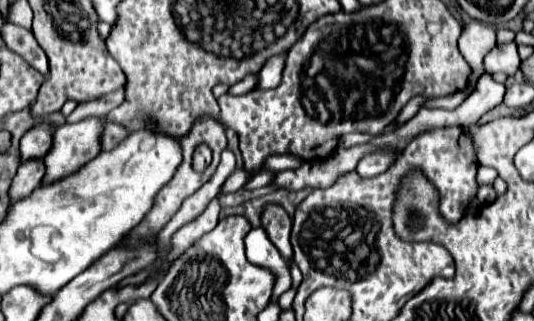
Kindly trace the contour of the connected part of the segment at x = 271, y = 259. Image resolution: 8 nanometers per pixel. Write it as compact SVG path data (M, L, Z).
M254 228L248 232L246 236L246 256L250 262L258 264L258 266L266 266L268 270L274 270L278 274L278 284L272 292L272 300L278 300L280 294L284 294L292 282L290 282L290 270L288 270L288 264L286 260L278 254L278 250L274 250L266 230L262 228Z

